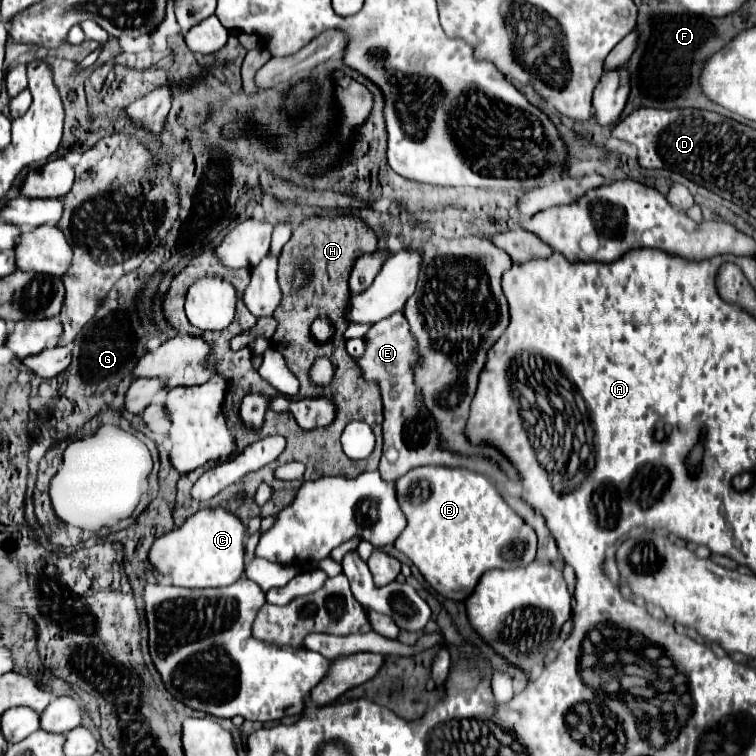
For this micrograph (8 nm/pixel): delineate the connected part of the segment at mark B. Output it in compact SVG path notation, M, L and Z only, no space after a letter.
M416 467L396 481L396 497L408 525L394 541L394 547L418 567L442 597L464 601L484 571L526 567L534 561L534 529L502 499L496 485L480 473L460 467Z

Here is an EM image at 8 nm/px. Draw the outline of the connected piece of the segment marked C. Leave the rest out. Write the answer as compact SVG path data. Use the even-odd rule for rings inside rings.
M220 507L198 509L180 527L154 541L148 561L156 573L168 575L176 587L226 587L236 583L244 571L244 537L246 523L242 523L234 513Z

